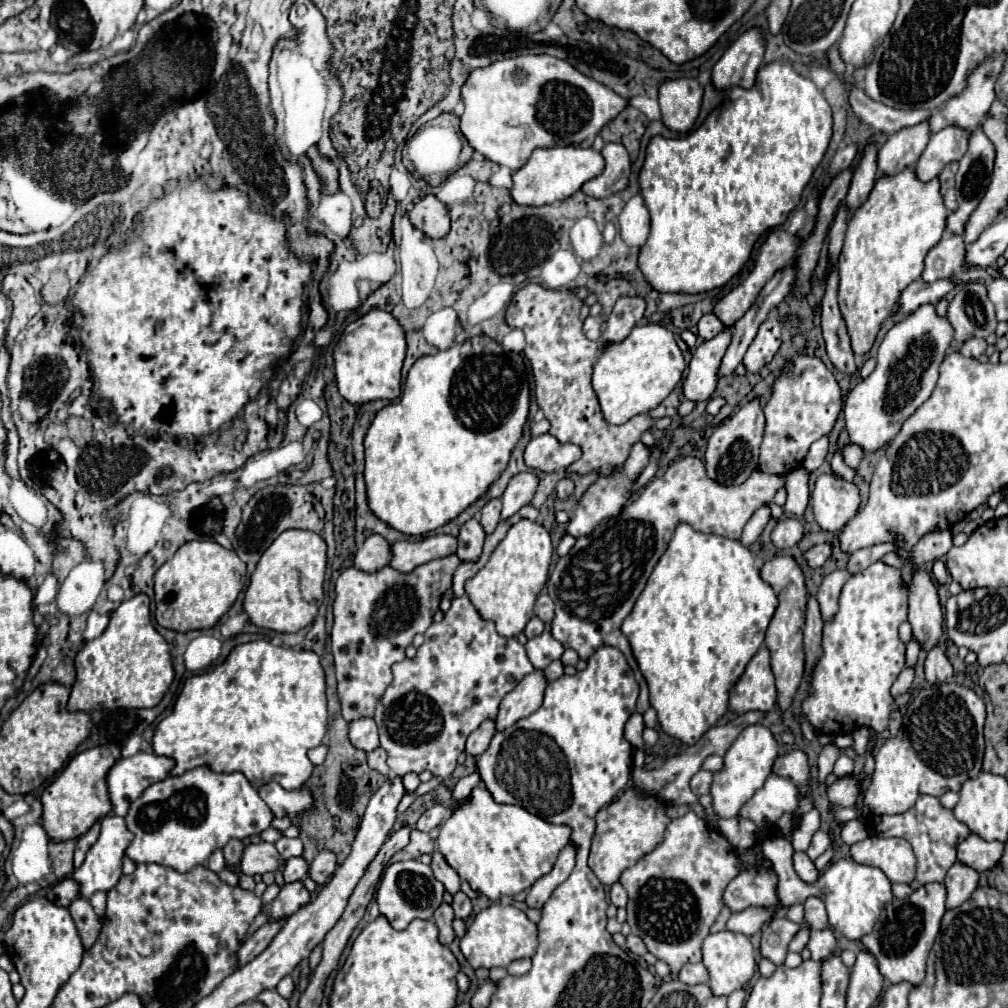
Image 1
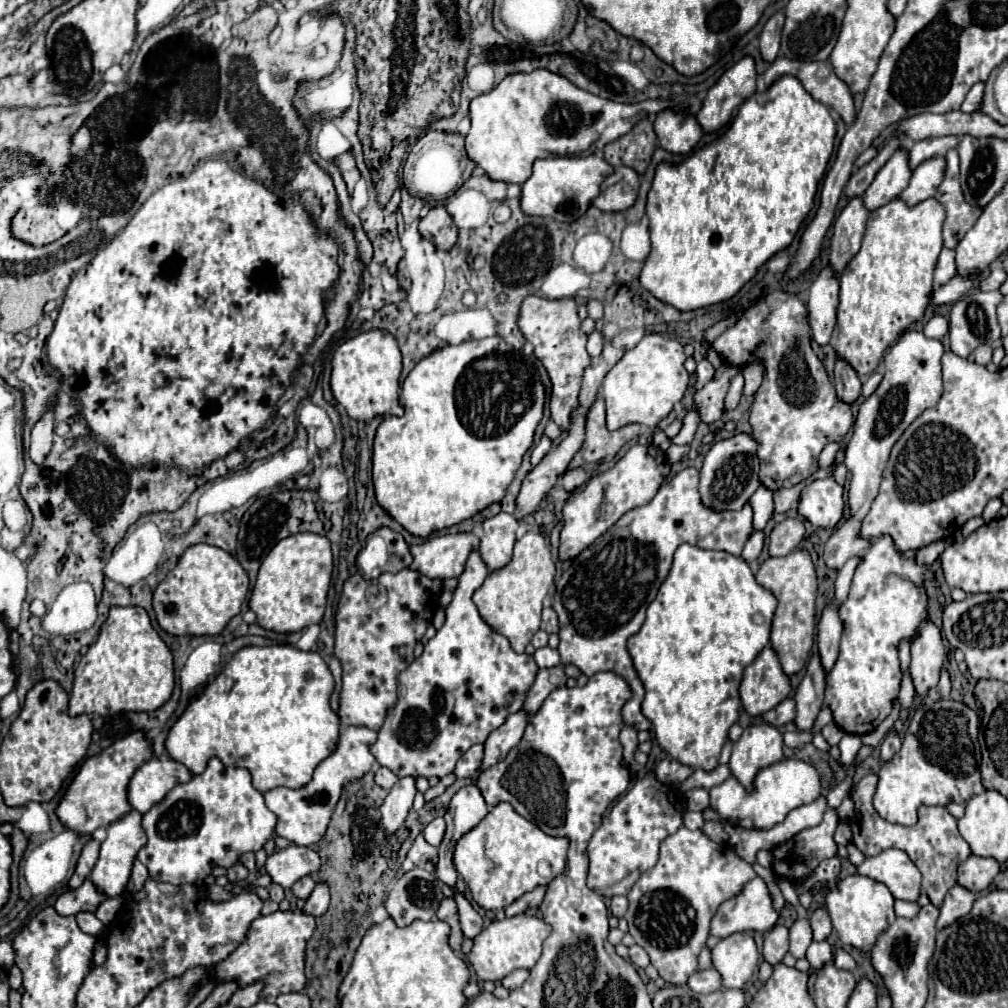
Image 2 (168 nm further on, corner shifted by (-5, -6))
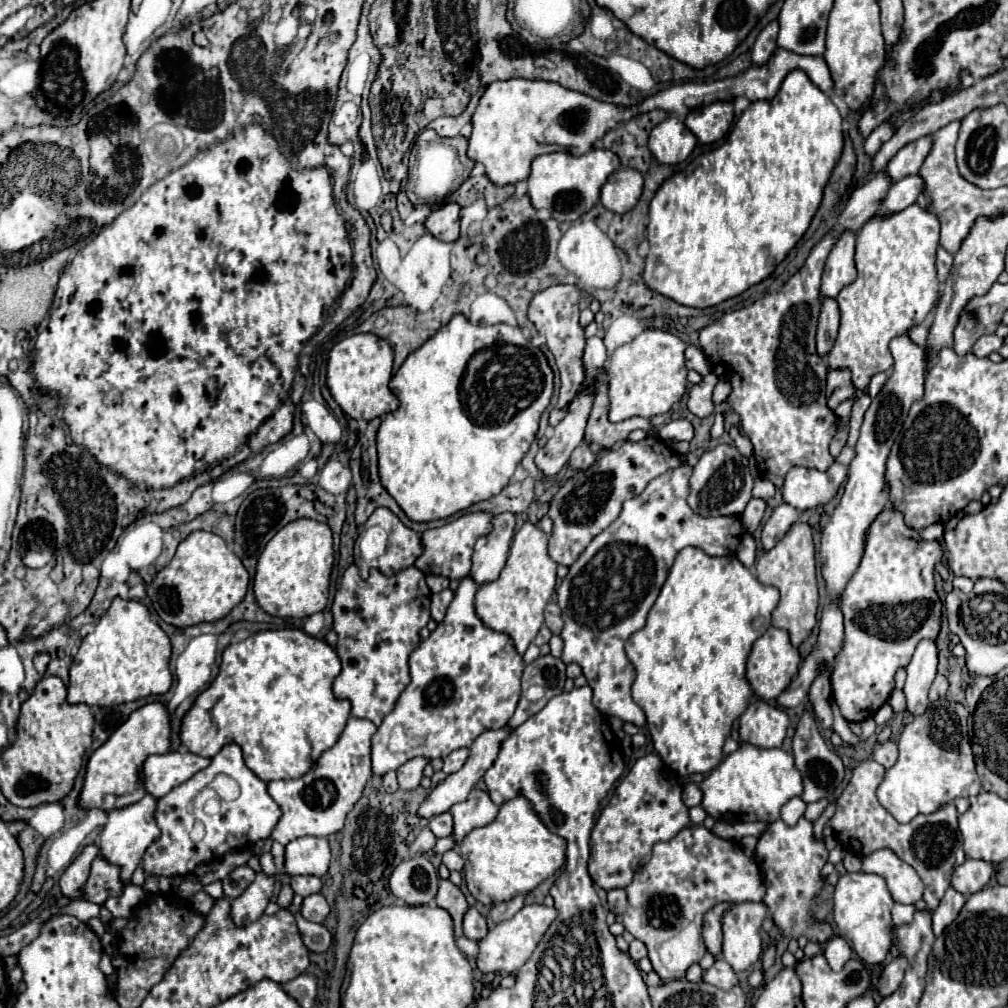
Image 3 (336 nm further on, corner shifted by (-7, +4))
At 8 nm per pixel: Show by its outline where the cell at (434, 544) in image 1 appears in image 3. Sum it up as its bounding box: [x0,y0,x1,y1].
[414,512,492,580]

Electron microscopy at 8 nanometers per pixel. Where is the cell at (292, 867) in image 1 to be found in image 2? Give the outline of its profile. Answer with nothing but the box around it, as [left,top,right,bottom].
[292,876,316,900]

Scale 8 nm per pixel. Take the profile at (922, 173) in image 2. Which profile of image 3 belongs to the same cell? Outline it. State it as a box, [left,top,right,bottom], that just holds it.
[878,174,924,214]

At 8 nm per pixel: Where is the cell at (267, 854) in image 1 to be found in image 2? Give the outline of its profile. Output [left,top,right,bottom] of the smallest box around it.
[266,846,320,888]

